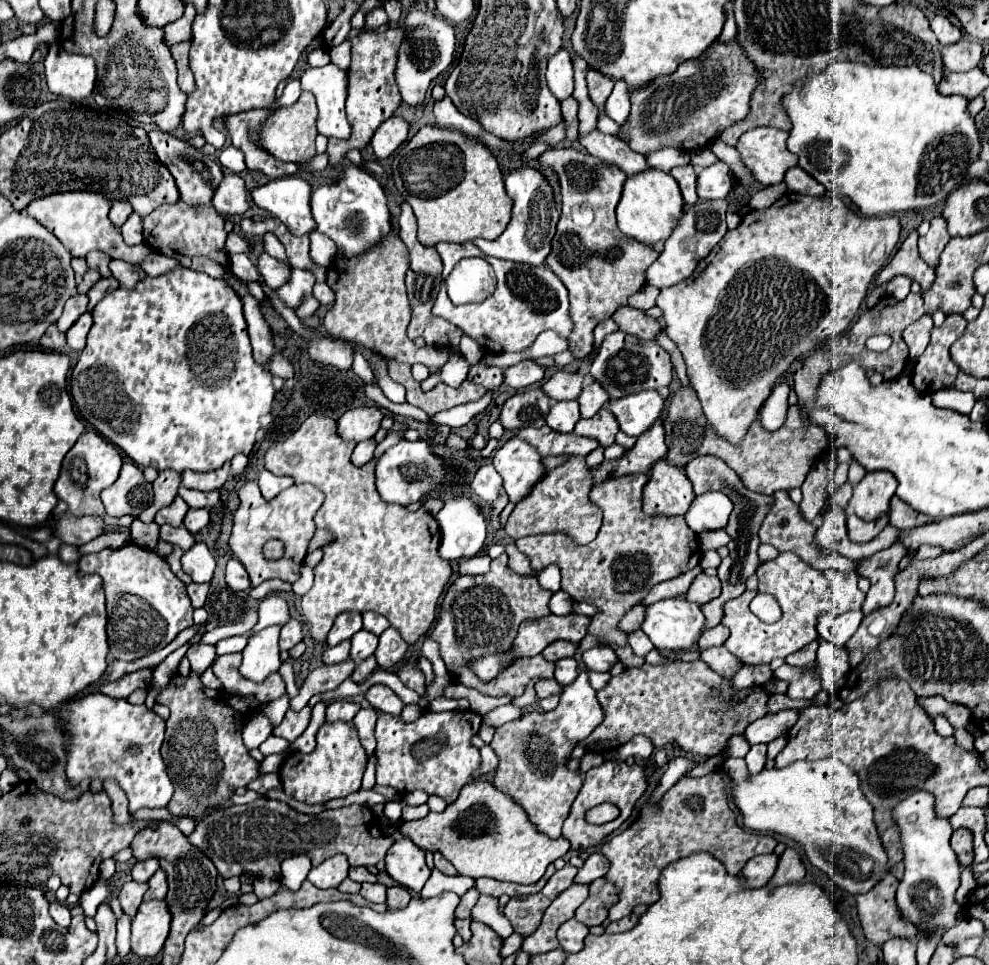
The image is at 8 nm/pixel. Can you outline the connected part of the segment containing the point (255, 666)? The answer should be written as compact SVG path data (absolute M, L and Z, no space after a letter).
M280 626L264 628L250 636L248 646L242 650L242 666L240 674L248 680L262 682L270 672L280 668L280 648L278 648Z

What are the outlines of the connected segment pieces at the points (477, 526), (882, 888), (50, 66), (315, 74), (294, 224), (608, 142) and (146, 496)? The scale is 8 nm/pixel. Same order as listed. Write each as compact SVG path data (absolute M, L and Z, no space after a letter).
M458 492L454 494L452 498L448 498L444 502L444 508L436 514L436 520L440 524L440 558L444 560L466 560L466 558L472 558L476 556L482 546L484 546L484 540L486 540L486 522L484 522L484 516L480 512L480 504L476 498L472 498L470 494L466 492Z
M886 874L872 890L856 896L856 910L864 936L876 946L896 936L914 938L918 934L916 924L902 920L900 916L896 888L898 880L892 874Z
M52 44L44 66L48 90L58 98L80 103L92 94L96 82L96 64L92 58L68 54L58 44Z
M330 62L322 68L308 68L302 74L300 82L302 82L302 90L312 92L316 98L318 134L326 138L348 140L352 134L352 126L344 110L346 84L348 84L346 72Z
M288 176L254 188L250 198L258 208L282 220L294 236L302 236L316 230L316 222L312 220L308 206L310 194L312 190L306 180Z
M592 130L592 132L584 134L584 136L578 134L578 142L582 144L582 148L588 154L604 160L606 164L616 164L628 176L644 172L648 168L646 158L642 154L632 152L620 138L602 134L600 130Z
M126 462L120 470L118 480L104 488L102 502L108 516L138 516L154 502L152 484L142 476L142 470L136 464Z

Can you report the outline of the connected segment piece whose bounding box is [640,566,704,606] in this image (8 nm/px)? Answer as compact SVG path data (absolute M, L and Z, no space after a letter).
M696 566L694 570L688 570L686 574L680 574L678 578L674 580L668 580L668 582L662 582L662 584L656 584L654 588L650 588L650 592L646 594L646 598L640 602L646 606L646 604L652 604L656 600L662 600L662 598L674 598L674 596L682 596L688 592L692 580L702 574L702 566Z

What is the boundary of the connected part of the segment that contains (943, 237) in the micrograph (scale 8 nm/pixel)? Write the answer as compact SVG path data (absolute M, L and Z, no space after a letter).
M934 218L930 222L930 230L926 236L922 236L918 240L918 248L920 248L920 256L932 266L936 268L936 260L940 258L940 252L944 250L944 246L948 244L950 236L948 236L948 230L946 230L946 224L944 224L944 218Z

